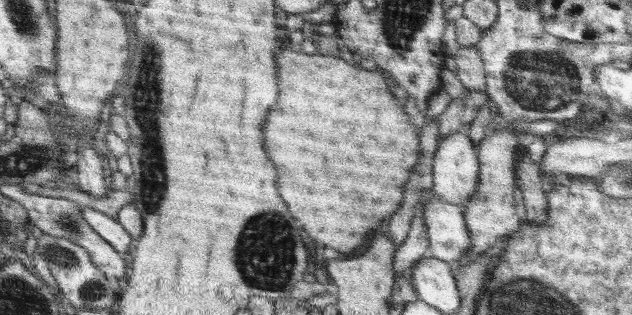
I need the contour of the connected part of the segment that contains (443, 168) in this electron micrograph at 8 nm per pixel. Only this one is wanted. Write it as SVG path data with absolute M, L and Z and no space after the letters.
M463 125L457 132L448 134L441 140L432 158L433 186L429 190L434 199L443 199L451 204L465 204L478 189L479 161L477 147L469 139L468 125Z

